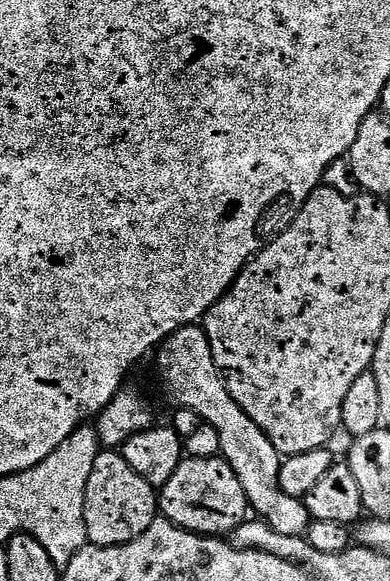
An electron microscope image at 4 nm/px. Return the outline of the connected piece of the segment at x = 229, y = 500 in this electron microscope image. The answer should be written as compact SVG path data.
M222 457L184 458L173 477L169 477L169 481L158 492L157 502L162 518L187 531L208 537L223 537L234 532L249 515L245 489L241 489L237 473Z

